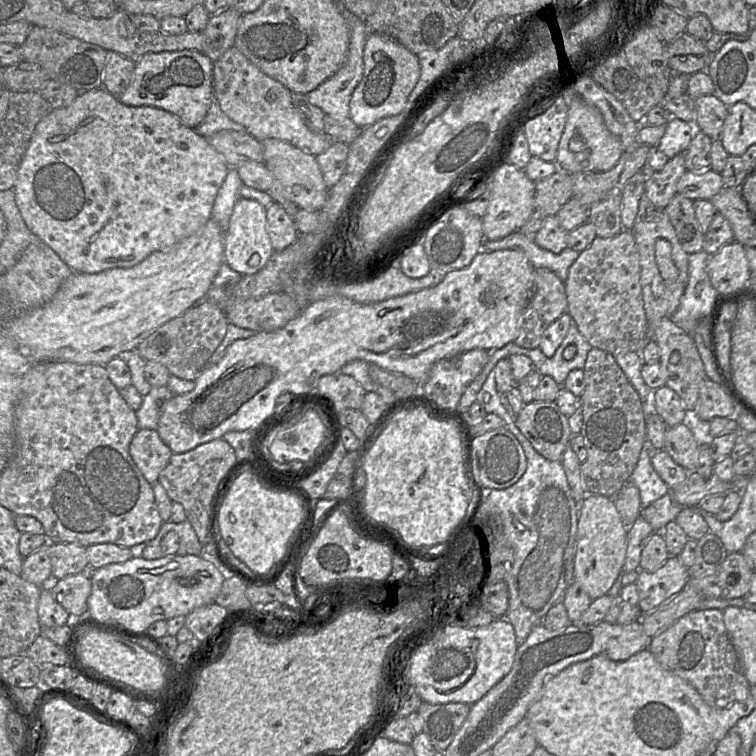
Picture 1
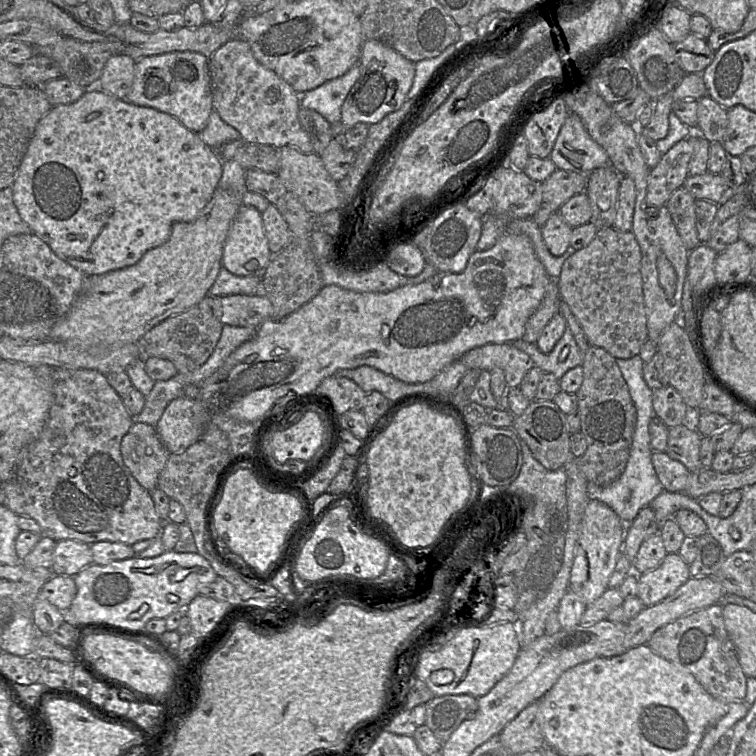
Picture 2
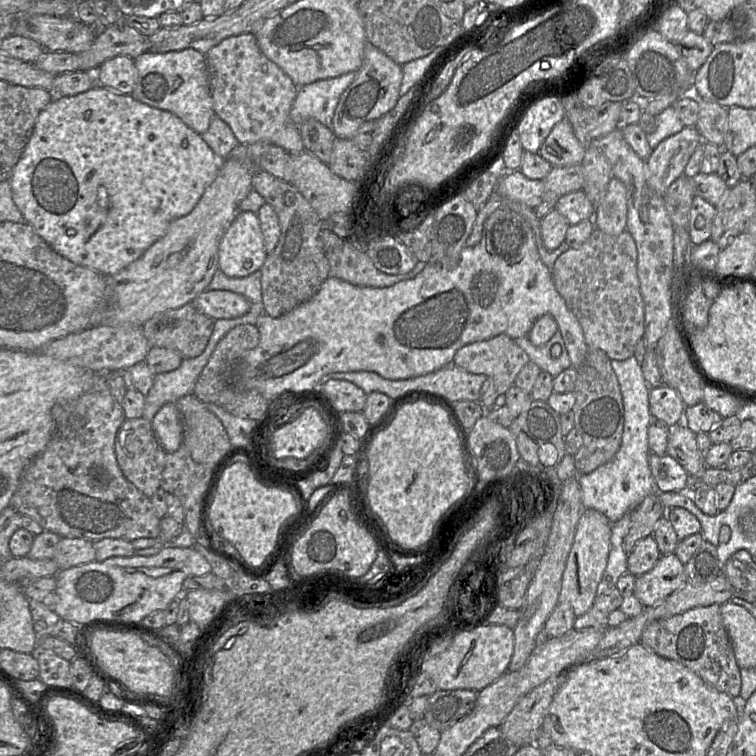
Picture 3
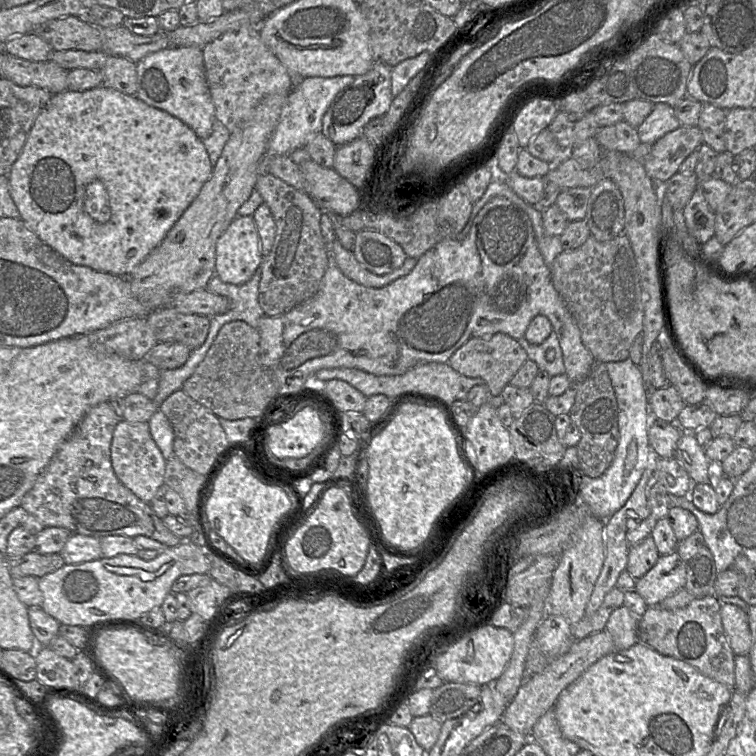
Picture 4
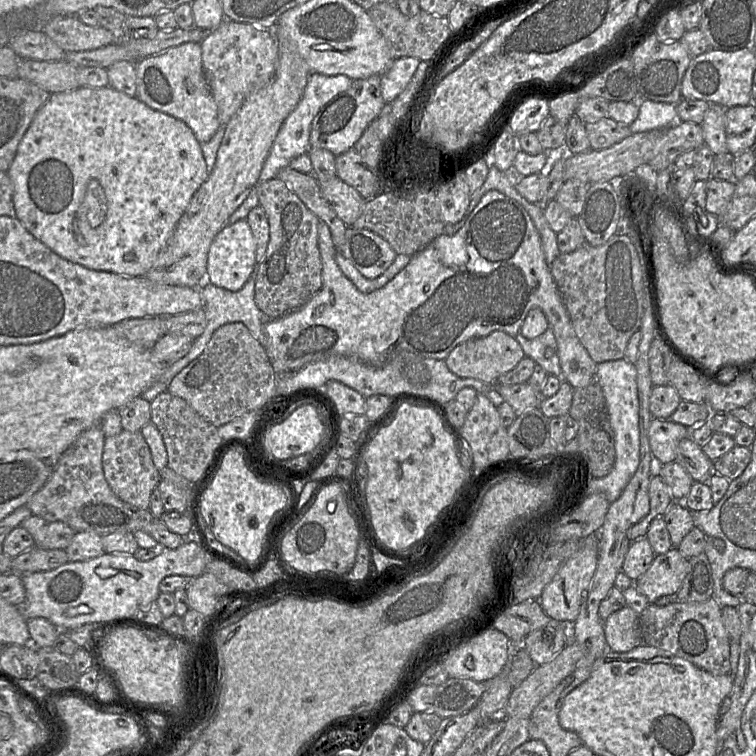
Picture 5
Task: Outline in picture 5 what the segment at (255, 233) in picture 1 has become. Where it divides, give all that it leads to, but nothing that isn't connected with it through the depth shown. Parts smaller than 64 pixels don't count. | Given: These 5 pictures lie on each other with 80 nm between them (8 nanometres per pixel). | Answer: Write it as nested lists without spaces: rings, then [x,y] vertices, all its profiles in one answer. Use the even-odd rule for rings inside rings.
[[[246,219],[226,225],[213,239],[207,258],[206,281],[229,291],[240,290],[256,263],[256,243]]]

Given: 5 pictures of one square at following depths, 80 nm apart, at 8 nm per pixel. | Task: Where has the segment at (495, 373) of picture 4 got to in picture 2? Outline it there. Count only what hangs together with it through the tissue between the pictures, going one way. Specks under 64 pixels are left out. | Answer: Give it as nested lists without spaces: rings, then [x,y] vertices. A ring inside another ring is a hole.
[[[490,343],[475,347],[464,353],[459,360],[468,369],[502,369],[508,388],[518,387],[526,372],[535,365],[525,352],[511,343]]]

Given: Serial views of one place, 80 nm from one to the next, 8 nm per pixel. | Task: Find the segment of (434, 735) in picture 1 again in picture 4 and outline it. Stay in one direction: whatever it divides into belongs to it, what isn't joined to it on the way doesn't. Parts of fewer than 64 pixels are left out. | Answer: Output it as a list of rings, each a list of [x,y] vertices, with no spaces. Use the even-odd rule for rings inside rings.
[[[444,682],[433,690],[429,714],[441,723],[457,718],[477,704],[481,689],[471,683]]]

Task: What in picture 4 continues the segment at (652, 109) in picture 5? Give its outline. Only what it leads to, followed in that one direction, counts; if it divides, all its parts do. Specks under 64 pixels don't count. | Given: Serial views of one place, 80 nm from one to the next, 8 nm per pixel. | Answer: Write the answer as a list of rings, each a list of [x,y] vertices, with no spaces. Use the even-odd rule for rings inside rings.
[[[655,103],[653,110],[637,127],[641,143],[653,145],[662,136],[681,126],[673,106]]]

